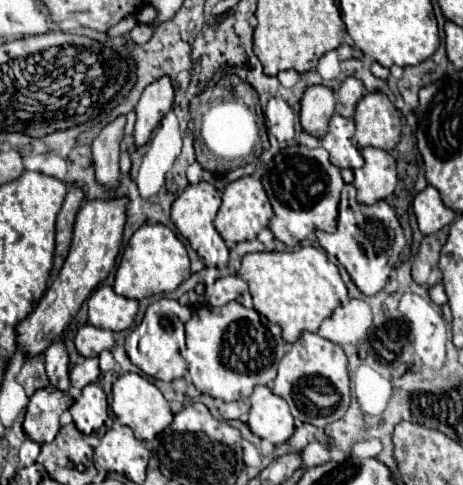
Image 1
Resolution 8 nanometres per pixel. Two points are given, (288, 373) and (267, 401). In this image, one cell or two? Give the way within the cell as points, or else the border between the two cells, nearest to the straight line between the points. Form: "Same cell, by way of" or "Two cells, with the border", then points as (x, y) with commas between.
Two cells, with the border (270, 387), (270, 389), (275, 394), (277, 394), (277, 396), (281, 396), (282, 399), (285, 399), (285, 402), (289, 405), (291, 414), (294, 418)

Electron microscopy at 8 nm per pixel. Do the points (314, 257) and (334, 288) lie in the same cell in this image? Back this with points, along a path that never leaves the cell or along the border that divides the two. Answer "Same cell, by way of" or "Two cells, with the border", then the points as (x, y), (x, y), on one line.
Same cell, by way of (327, 273)

